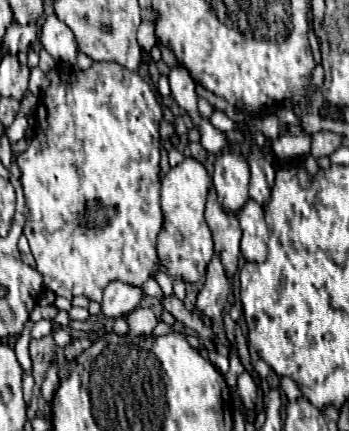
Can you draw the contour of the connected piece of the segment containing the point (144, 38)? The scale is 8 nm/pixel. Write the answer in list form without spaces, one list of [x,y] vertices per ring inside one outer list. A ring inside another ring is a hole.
[[[142,19],[140,29],[138,29],[138,43],[144,51],[150,51],[156,45],[156,33],[154,33],[154,25],[148,23],[146,19]]]

